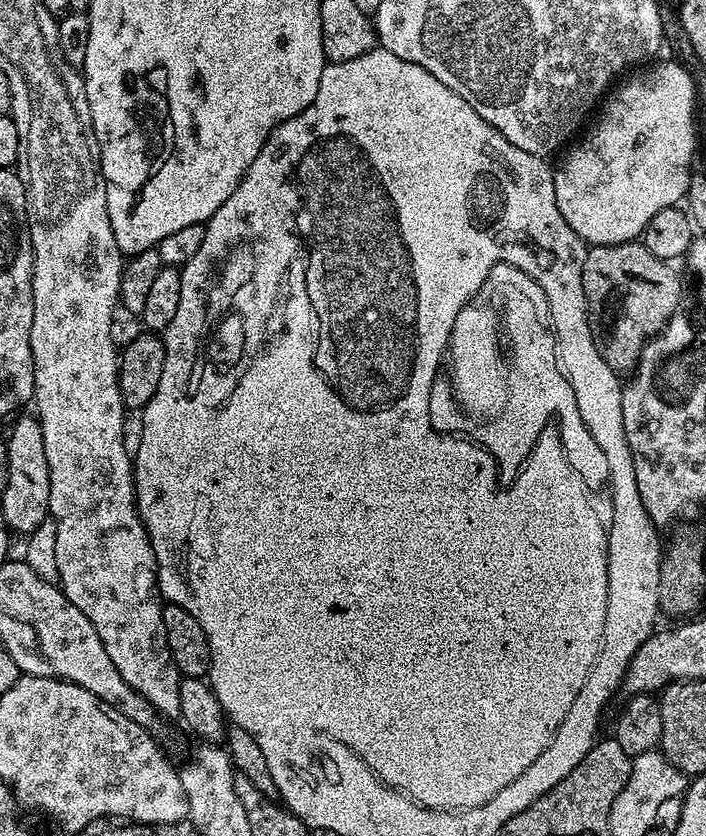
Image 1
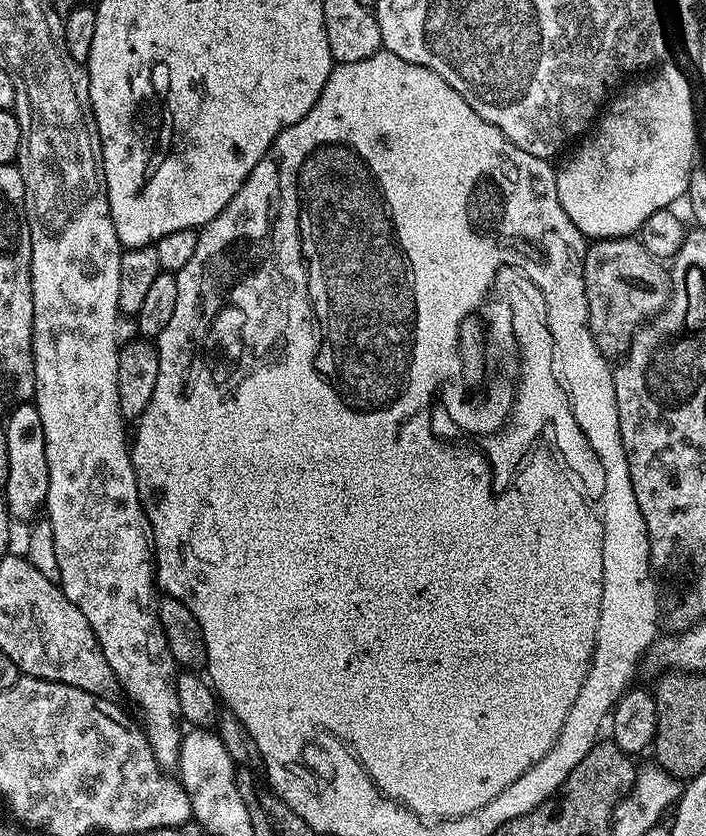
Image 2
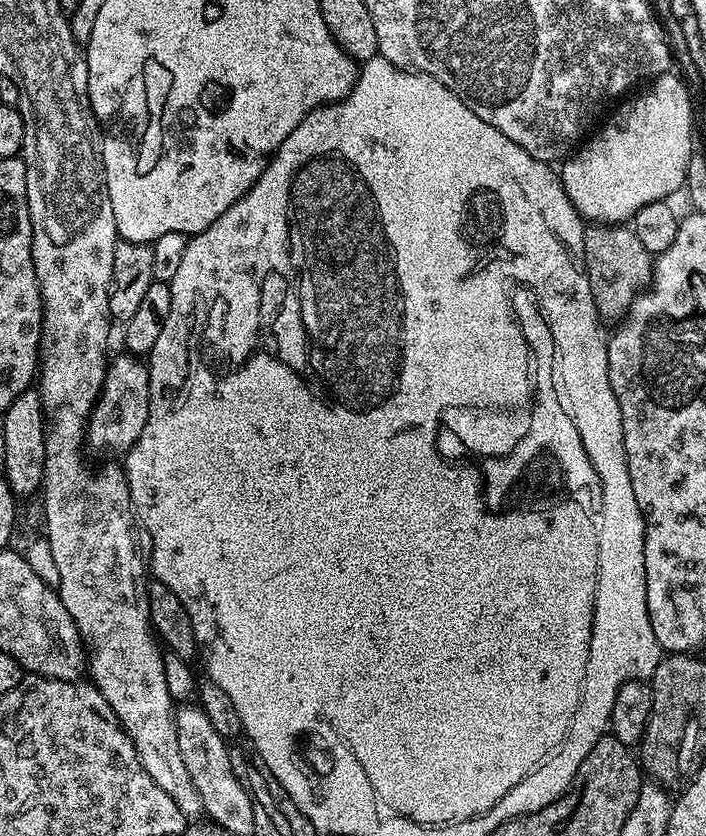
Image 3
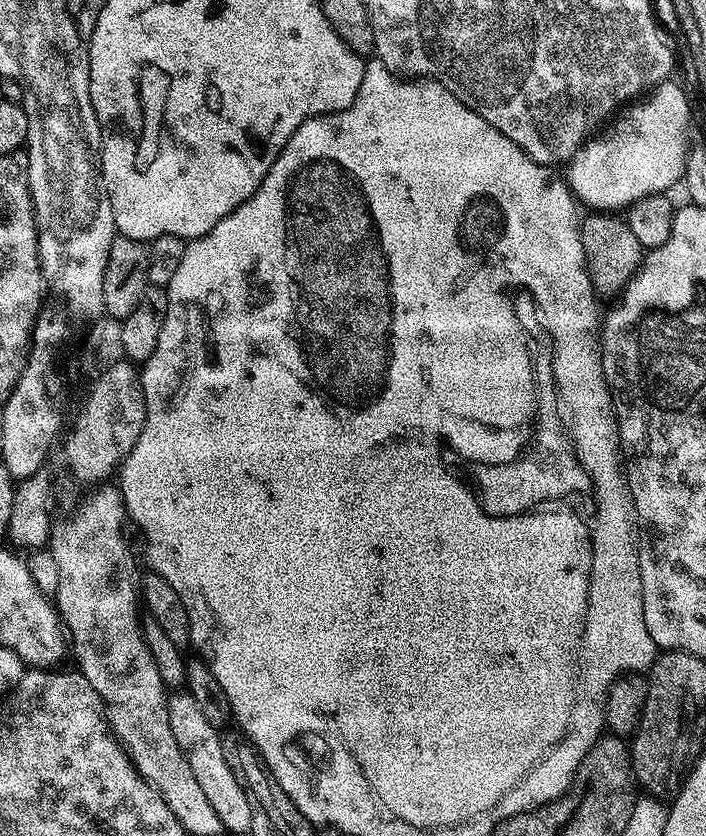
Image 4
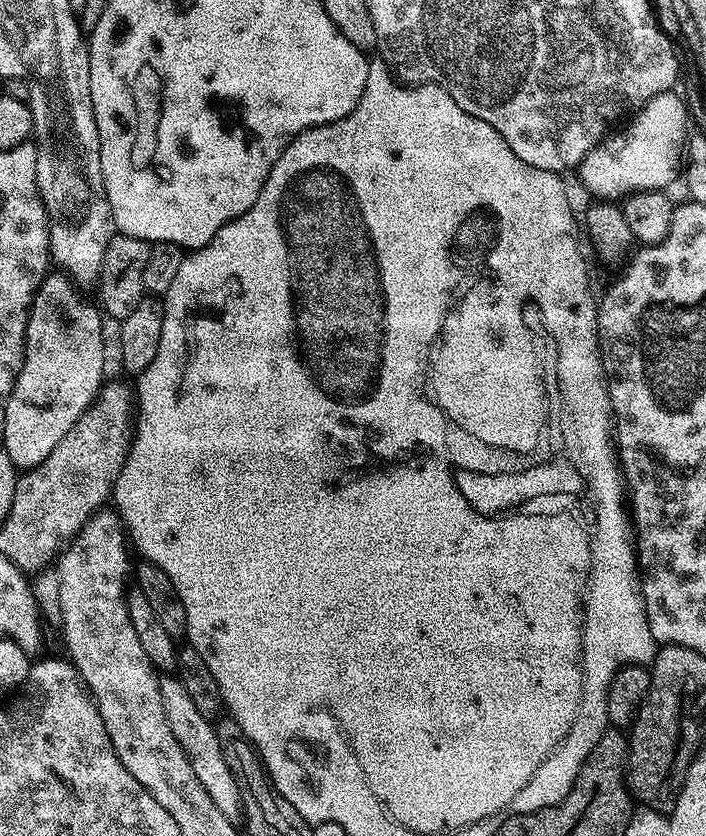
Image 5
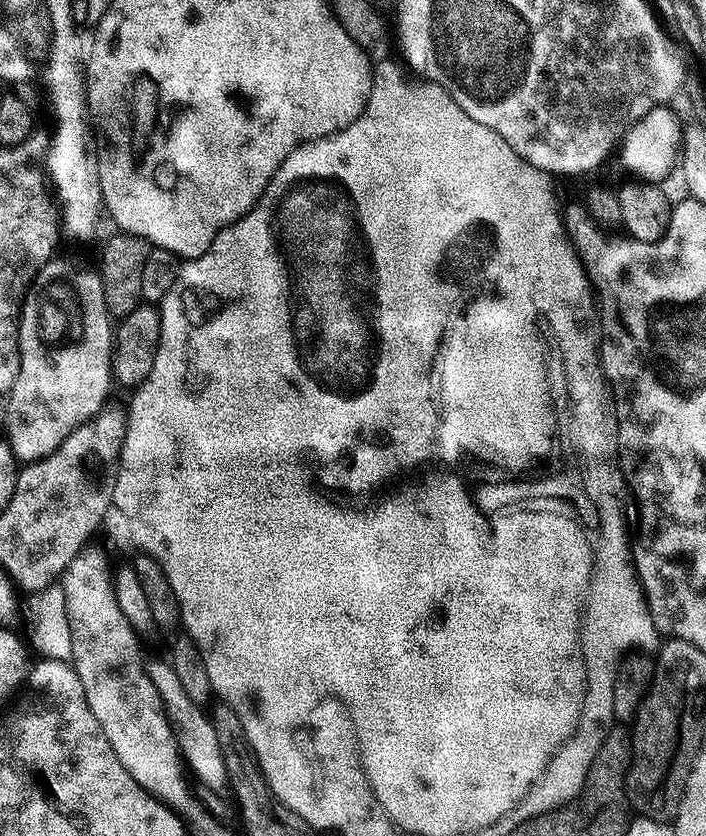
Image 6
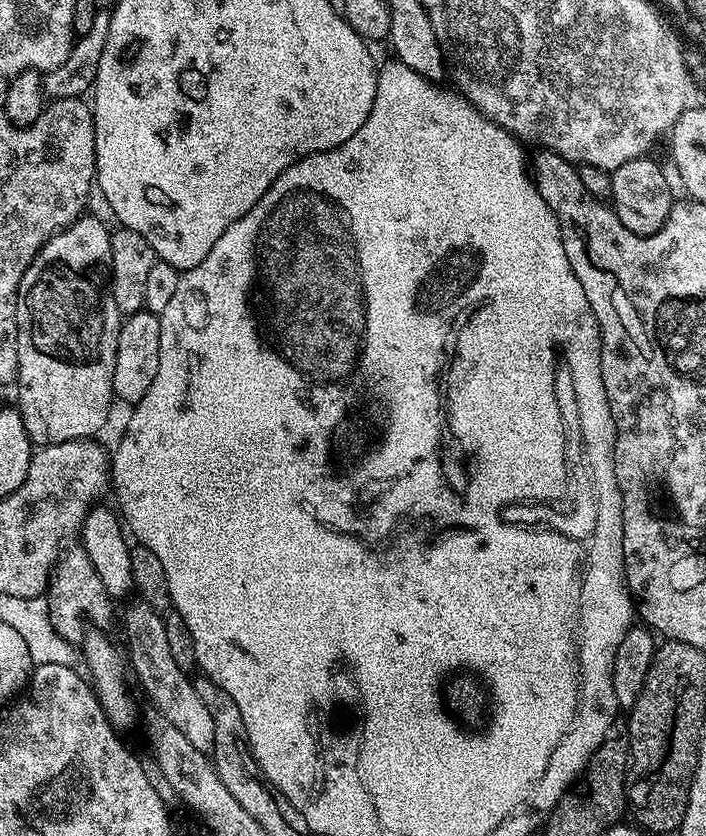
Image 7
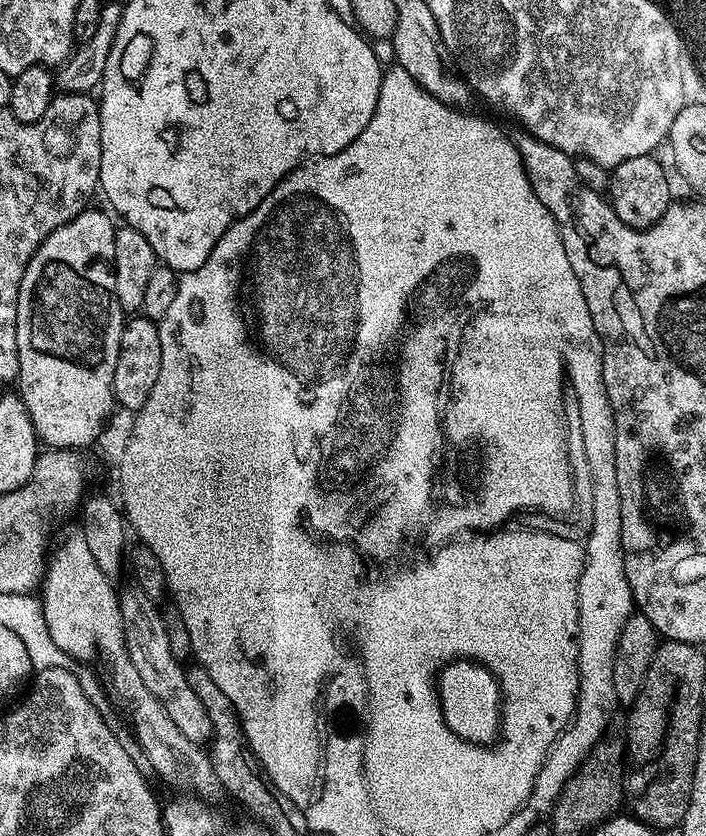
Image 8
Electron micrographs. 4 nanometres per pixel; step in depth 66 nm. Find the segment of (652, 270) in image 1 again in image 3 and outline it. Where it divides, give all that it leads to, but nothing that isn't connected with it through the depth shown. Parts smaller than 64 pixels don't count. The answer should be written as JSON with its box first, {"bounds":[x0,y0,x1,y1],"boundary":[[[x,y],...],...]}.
{"bounds":[584,223,654,322],"boundary":[[[593,223],[584,230],[584,271],[590,278],[590,294],[594,294],[596,309],[600,311],[605,321],[616,322],[627,313],[633,300],[649,285],[654,265],[653,253],[638,242],[638,234],[632,232],[631,227],[618,224]]]}

